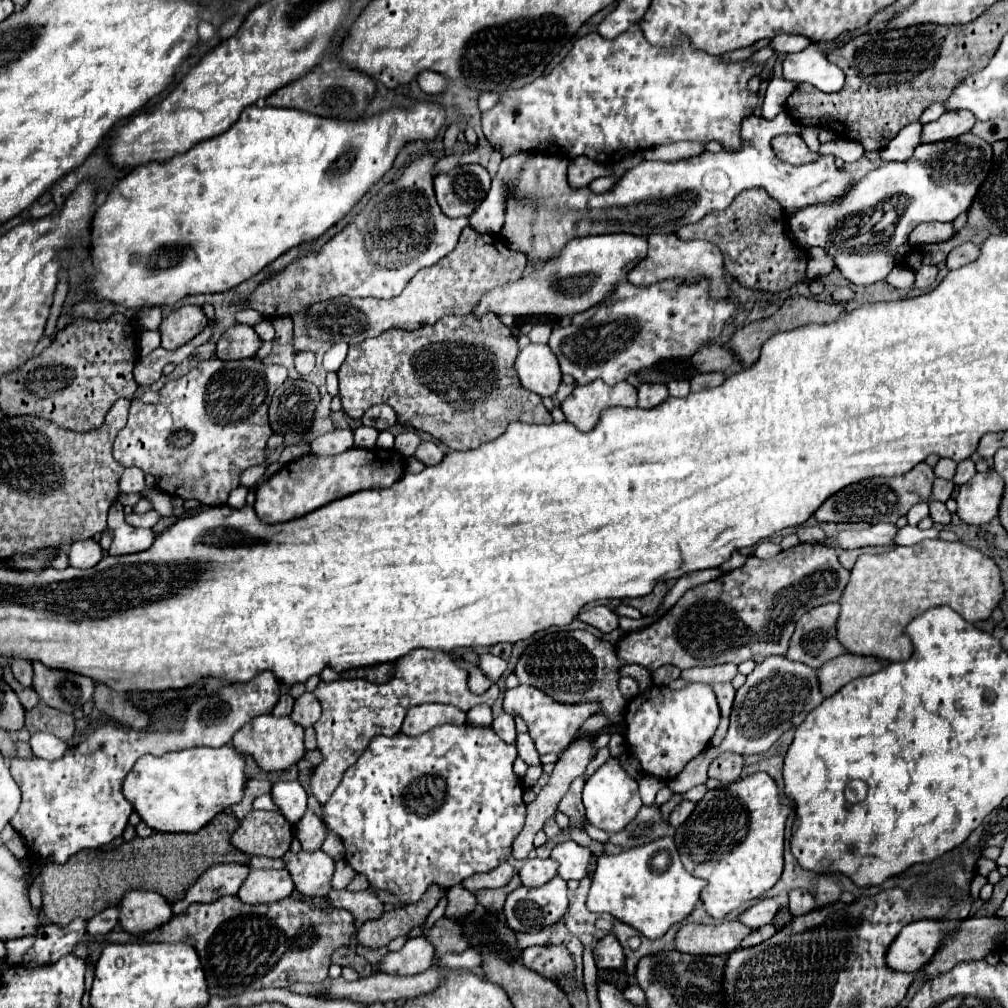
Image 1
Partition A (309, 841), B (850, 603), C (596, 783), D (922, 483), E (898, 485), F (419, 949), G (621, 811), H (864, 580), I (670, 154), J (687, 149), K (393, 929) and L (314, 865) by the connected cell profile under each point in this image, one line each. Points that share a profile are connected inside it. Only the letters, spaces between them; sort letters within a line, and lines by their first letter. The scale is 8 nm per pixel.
A
B H
C G
D E
F
I J
K
L

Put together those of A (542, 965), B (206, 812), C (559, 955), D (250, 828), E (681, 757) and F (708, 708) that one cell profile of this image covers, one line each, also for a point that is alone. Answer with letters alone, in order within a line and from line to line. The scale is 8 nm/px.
A C
B
D
E F

